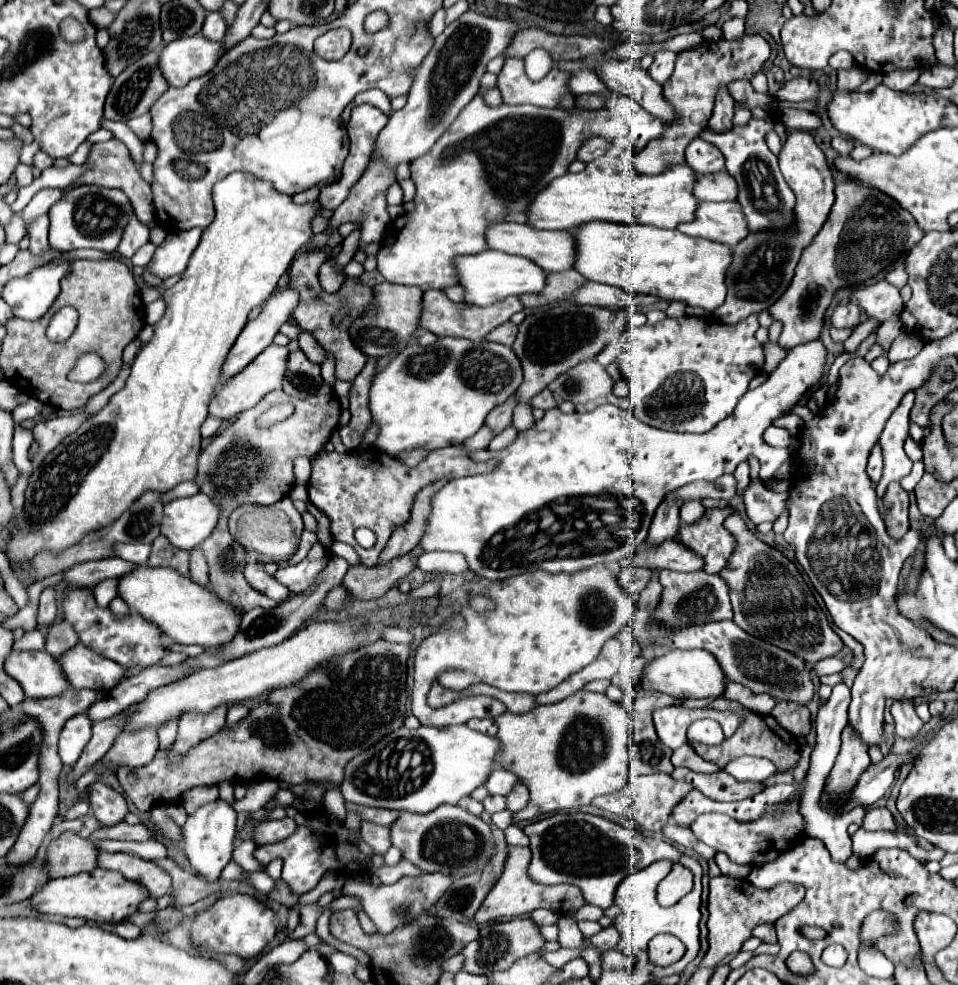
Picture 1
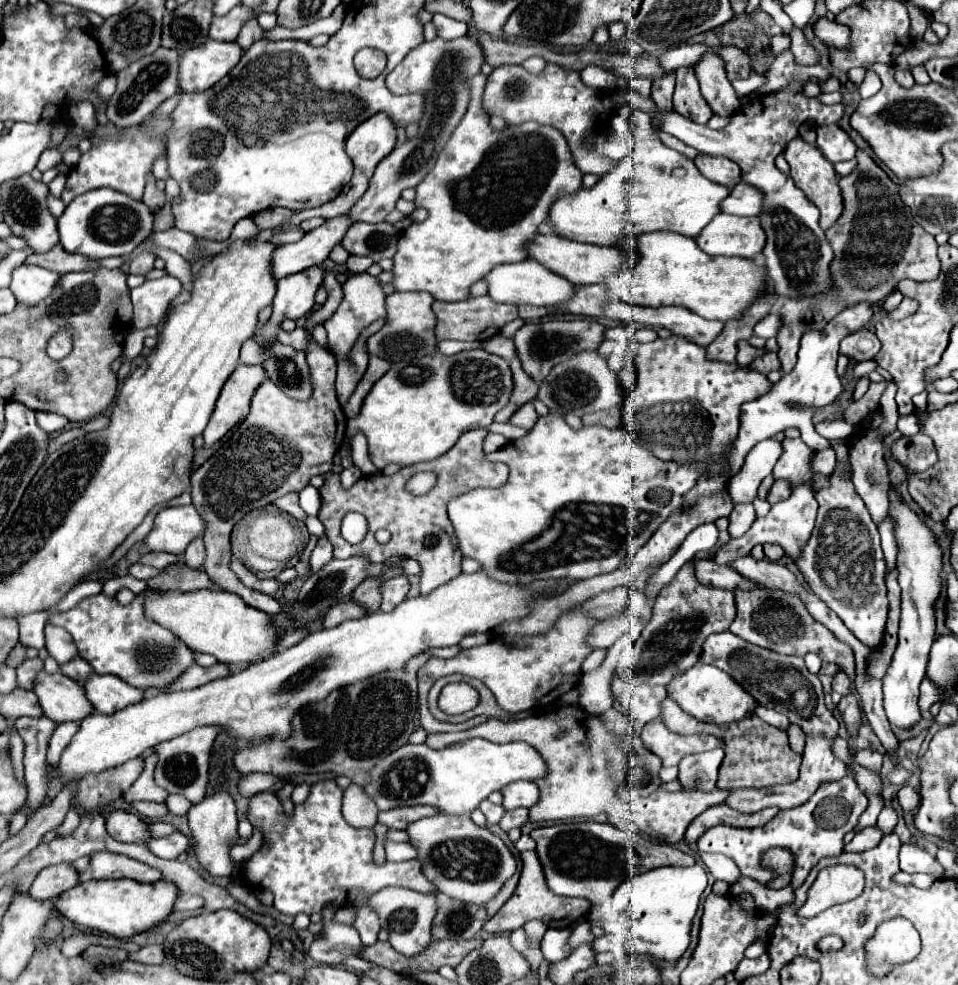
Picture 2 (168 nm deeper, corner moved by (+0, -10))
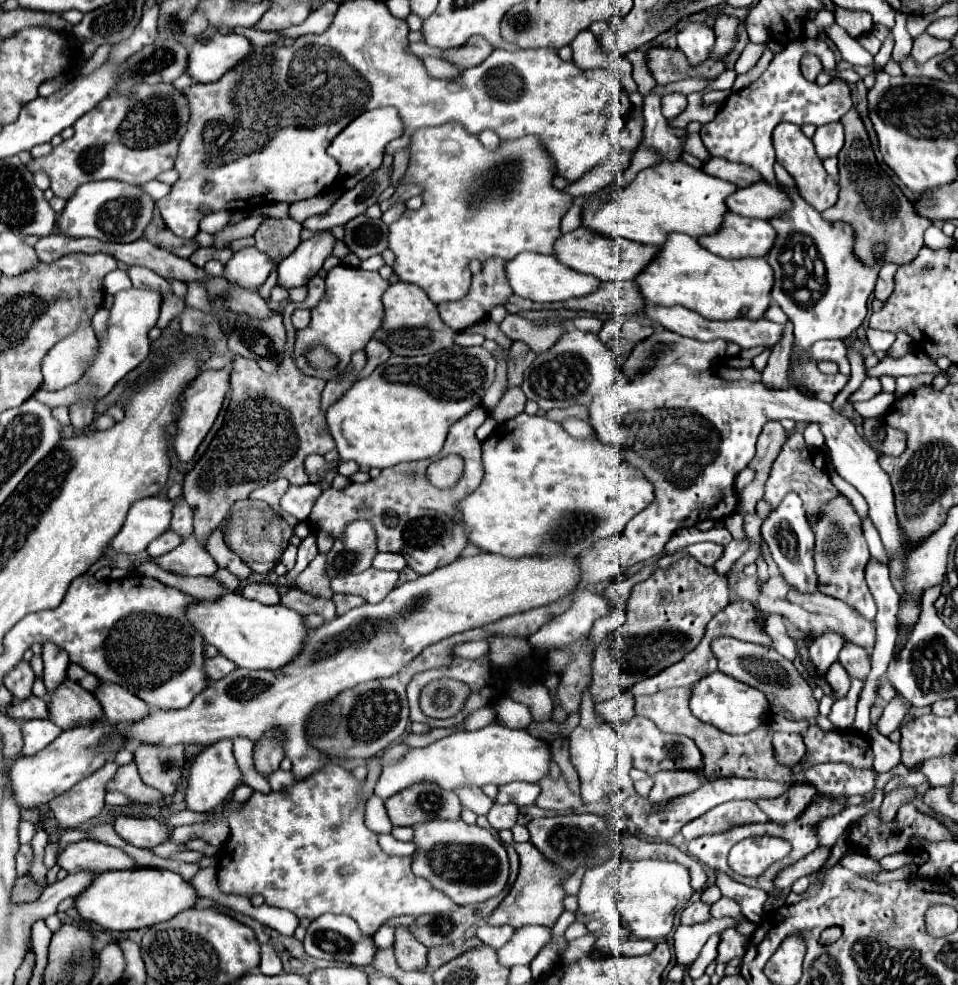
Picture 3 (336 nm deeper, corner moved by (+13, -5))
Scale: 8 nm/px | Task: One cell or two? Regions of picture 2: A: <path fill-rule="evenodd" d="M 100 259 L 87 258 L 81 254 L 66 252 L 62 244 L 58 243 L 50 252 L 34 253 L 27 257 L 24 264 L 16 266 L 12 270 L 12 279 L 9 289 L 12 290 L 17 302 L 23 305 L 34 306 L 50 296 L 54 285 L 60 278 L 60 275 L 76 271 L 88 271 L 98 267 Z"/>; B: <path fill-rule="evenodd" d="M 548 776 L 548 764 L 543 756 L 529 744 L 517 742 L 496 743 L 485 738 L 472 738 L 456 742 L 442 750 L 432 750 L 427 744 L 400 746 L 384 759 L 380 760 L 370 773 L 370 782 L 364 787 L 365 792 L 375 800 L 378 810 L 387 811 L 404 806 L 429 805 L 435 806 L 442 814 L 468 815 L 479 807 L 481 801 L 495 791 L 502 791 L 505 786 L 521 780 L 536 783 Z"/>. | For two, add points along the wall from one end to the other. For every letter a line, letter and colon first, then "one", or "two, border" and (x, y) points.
A: two, border (24, 263), (40, 265), (59, 275)
B: one

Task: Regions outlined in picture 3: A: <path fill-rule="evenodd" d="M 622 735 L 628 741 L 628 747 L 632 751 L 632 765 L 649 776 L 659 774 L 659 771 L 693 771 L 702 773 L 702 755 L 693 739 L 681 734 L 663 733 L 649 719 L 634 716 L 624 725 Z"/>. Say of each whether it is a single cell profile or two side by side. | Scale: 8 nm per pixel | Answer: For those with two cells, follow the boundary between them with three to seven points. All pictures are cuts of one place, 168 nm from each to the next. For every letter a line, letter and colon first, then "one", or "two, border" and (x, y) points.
A: one

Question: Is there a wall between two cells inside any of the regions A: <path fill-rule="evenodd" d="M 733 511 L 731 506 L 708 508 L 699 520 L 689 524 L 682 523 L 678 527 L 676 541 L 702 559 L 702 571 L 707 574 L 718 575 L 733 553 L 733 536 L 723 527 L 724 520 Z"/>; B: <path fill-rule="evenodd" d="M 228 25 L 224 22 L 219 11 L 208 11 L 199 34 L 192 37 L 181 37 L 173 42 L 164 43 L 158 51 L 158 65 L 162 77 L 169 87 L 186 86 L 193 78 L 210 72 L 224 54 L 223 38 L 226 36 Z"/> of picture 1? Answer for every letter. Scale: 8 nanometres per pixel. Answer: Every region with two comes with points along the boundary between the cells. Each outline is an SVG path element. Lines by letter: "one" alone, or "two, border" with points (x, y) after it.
A: one
B: two, border (199, 33), (208, 39), (221, 42)

